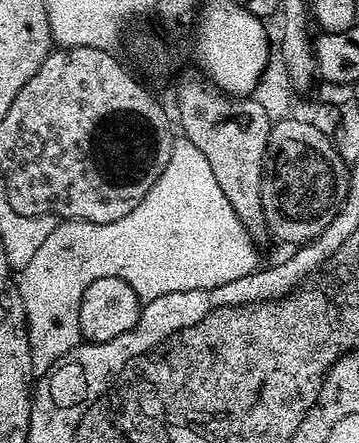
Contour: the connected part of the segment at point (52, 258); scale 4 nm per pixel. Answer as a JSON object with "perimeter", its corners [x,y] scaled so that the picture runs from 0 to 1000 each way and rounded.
{"perimeter":[[[510,305],[496,307],[451,391],[362,483],[309,503],[173,497],[153,521],[131,530],[109,567],[97,567],[86,594],[53,609],[47,652],[70,695],[95,844],[120,847],[178,797],[228,777],[220,684],[231,675],[231,657],[242,657],[265,630],[343,630],[396,682],[429,679],[443,675],[443,666],[476,666],[487,657],[621,648],[621,639],[643,639],[655,630],[677,630],[691,616],[716,614],[716,553],[705,544],[713,544],[708,528],[691,524],[666,485],[643,476],[643,458],[632,458],[632,440],[621,440],[610,424],[577,357],[557,345],[554,332],[543,332],[543,323]]]}

